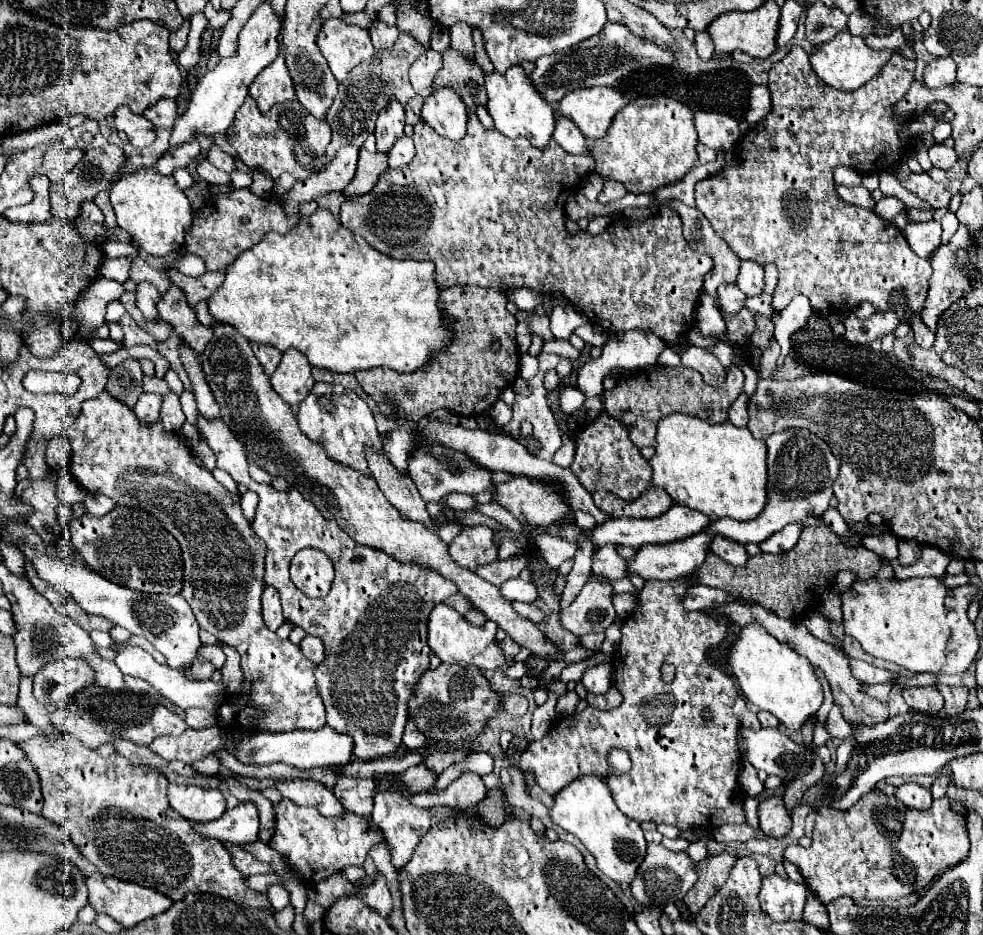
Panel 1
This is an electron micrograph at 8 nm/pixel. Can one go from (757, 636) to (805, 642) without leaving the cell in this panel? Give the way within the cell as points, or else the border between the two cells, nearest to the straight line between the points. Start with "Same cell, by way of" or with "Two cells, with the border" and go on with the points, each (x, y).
Two cells, with the border (742, 626), (754, 622), (761, 624), (767, 630), (767, 633), (770, 633), (777, 641), (789, 645), (797, 653), (807, 657), (814, 668)

